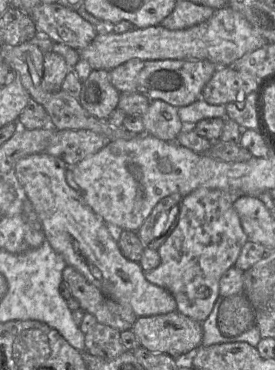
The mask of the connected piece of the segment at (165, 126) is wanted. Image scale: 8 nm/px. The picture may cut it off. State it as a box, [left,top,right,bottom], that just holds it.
[142,99,185,142]

